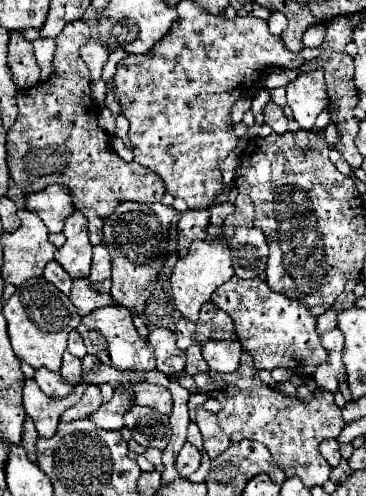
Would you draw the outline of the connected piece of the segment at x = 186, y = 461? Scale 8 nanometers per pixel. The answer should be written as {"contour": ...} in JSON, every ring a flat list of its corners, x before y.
{"contour":[[185,443,177,455,177,471,181,473,181,477,189,477,193,471,197,471,199,463,201,463,199,449,193,447,191,443]]}

